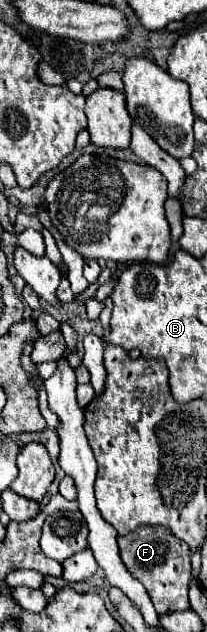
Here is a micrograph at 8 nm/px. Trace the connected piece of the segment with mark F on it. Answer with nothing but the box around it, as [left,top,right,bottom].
[119,526,191,614]

